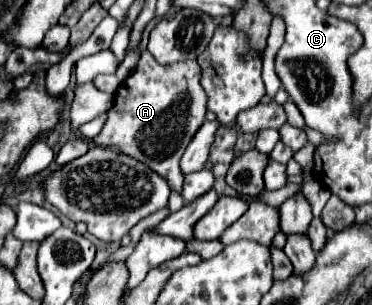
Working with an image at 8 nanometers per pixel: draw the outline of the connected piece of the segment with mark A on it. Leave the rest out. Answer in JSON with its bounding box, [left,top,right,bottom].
[94,51,206,193]

